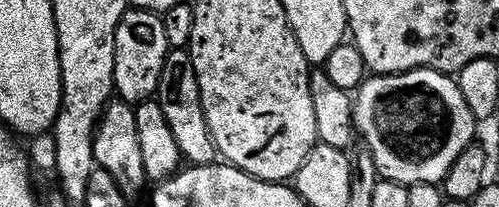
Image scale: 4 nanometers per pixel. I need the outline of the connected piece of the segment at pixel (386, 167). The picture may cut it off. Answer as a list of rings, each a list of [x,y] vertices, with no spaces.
[[[412,68],[391,74],[369,74],[361,81],[361,87],[356,89],[352,101],[356,135],[370,148],[378,173],[386,180],[406,186],[444,181],[447,170],[451,170],[451,162],[455,162],[455,158],[459,158],[459,154],[463,154],[467,145],[475,140],[473,115],[471,110],[467,110],[467,102],[463,102],[463,94],[459,94],[456,79],[448,72],[434,68]]]

